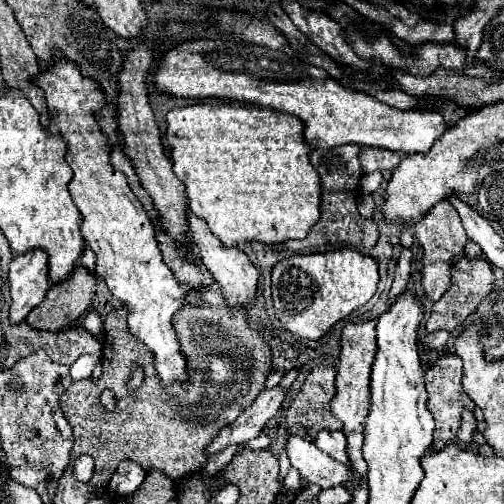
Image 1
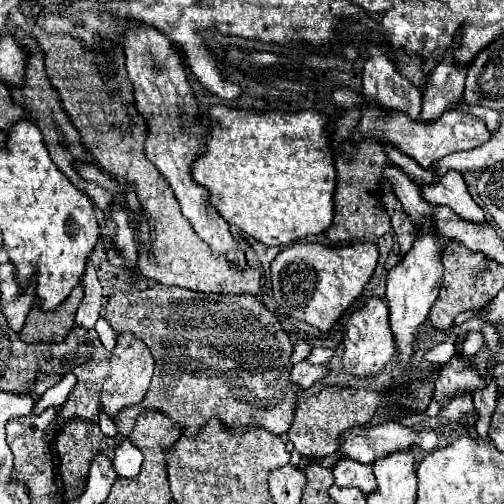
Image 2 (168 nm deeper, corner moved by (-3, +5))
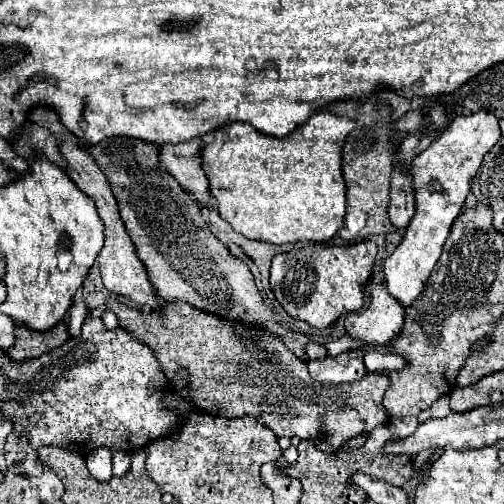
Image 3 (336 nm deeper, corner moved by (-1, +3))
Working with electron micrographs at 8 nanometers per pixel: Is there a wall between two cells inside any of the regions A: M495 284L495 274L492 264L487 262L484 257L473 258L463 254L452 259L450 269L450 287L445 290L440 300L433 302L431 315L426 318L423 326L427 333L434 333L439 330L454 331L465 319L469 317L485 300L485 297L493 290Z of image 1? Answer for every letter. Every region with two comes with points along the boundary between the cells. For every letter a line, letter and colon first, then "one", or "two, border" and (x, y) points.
A: one

